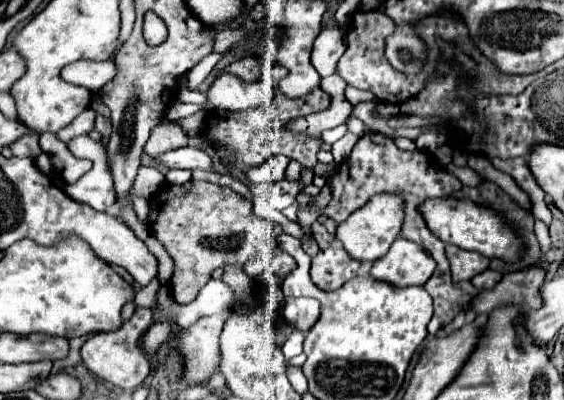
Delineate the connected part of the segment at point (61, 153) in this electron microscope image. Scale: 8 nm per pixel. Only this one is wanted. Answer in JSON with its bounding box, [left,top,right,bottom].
[40,133,92,183]

